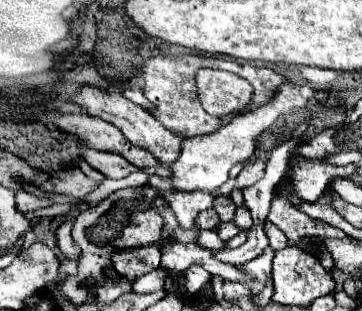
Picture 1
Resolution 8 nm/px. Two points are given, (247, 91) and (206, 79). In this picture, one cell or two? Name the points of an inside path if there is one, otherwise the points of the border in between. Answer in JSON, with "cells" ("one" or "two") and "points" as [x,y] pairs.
{"cells":"one","points":[[217,75]]}

